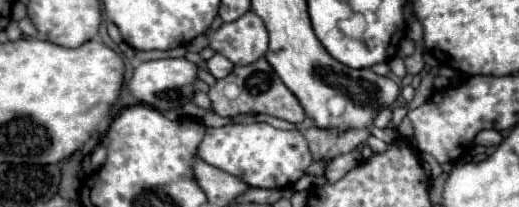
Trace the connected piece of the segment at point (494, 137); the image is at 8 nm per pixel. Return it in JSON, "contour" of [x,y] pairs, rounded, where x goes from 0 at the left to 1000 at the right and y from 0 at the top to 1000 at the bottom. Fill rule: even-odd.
{"contour":[[[934,623],[934,633],[923,633],[919,662],[915,662],[915,700],[934,700],[934,710],[946,710],[946,700],[961,700],[969,662],[961,662],[958,633],[950,623]]]}

